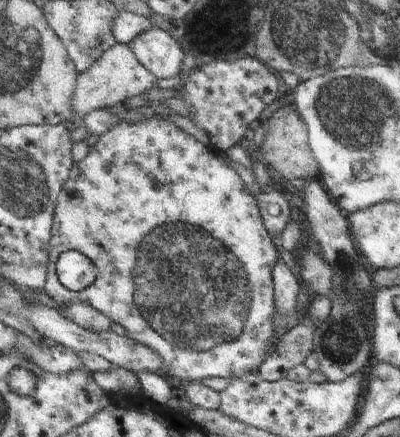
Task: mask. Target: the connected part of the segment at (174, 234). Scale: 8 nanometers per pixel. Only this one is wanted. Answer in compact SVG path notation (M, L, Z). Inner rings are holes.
M151 118L139 120L139 122L127 122L118 120L118 124L106 134L99 136L96 144L91 148L89 154L79 163L74 164L71 170L71 179L58 199L56 220L54 223L54 238L50 243L50 258L48 261L48 276L44 290L46 294L57 303L57 308L64 312L67 303L86 303L99 313L106 315L113 323L118 323L127 330L127 337L134 339L138 344L151 348L163 360L166 376L187 380L191 383L205 380L205 378L229 378L248 375L265 363L265 360L275 353L279 344L280 332L276 325L278 306L274 296L274 269L279 265L280 256L286 258L284 250L275 242L270 234L262 216L262 208L259 200L251 192L238 170L231 168L219 152L210 143L205 146L173 122L165 118ZM68 251L78 251L85 254L97 268L95 283L86 290L76 292L68 290L58 278L57 264L60 257Z

